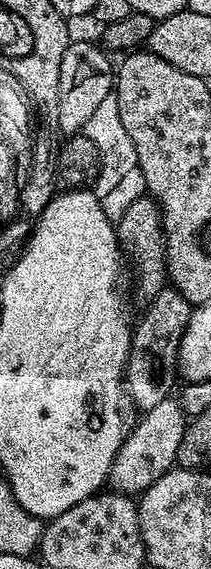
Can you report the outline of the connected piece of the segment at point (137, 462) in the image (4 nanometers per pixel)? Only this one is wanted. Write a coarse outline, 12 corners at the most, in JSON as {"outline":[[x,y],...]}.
{"outline":[[174,396],[145,411],[108,486],[141,496],[175,469],[188,425]]}

